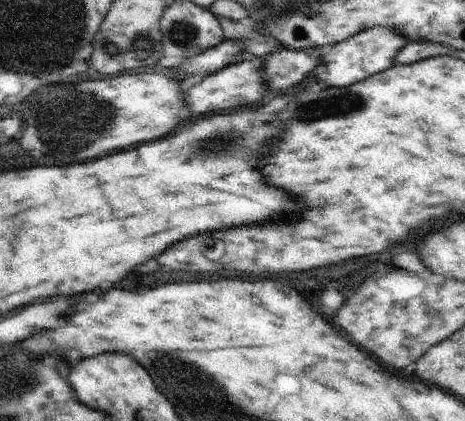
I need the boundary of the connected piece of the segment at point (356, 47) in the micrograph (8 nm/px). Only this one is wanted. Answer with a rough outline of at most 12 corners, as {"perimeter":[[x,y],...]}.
{"perimeter":[[381,26],[325,49],[313,71],[328,87],[393,66],[409,39]]}

